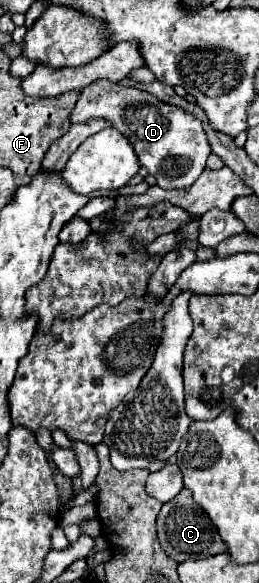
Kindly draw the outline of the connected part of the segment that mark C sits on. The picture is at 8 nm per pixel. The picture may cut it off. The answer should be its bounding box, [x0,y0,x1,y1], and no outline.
[157,488,225,562]

